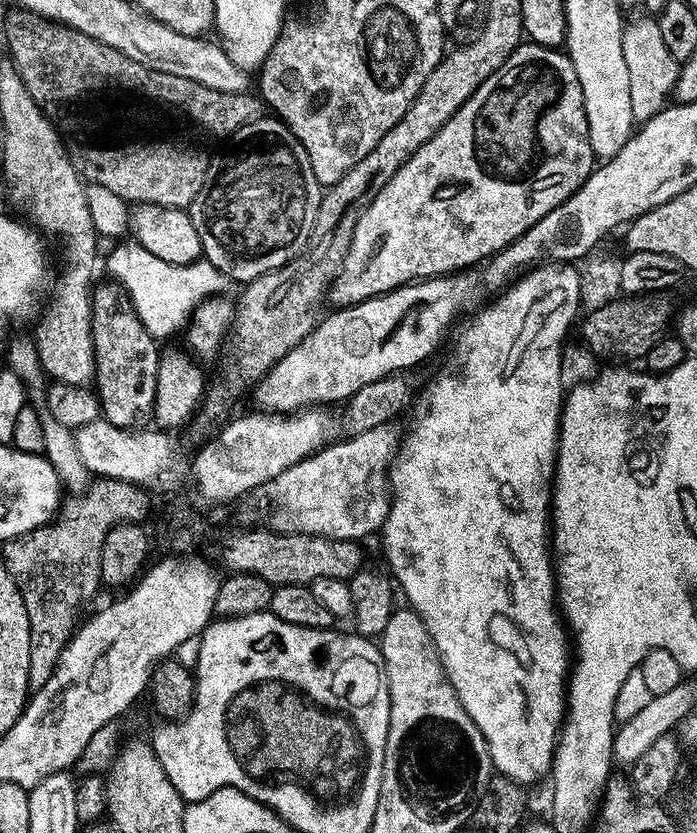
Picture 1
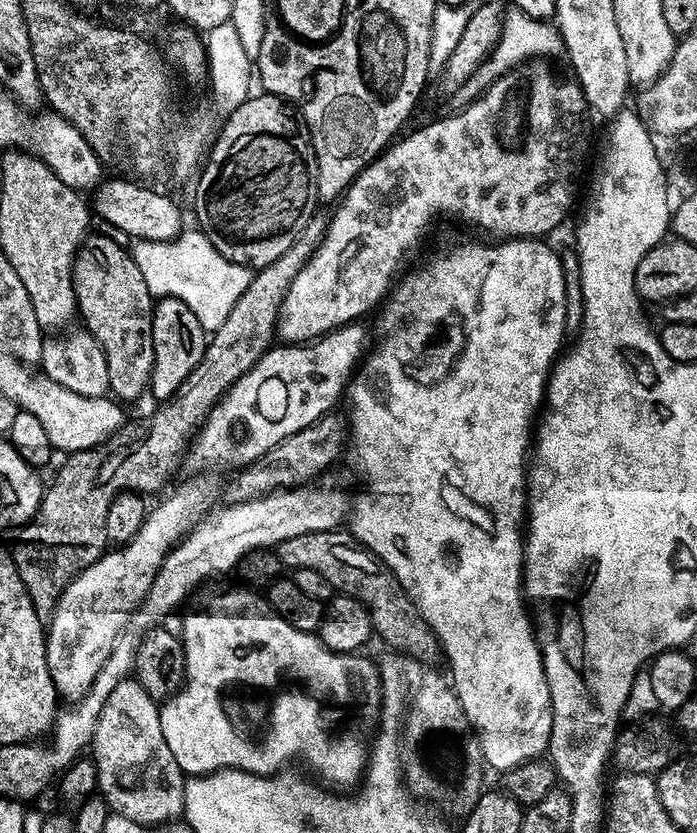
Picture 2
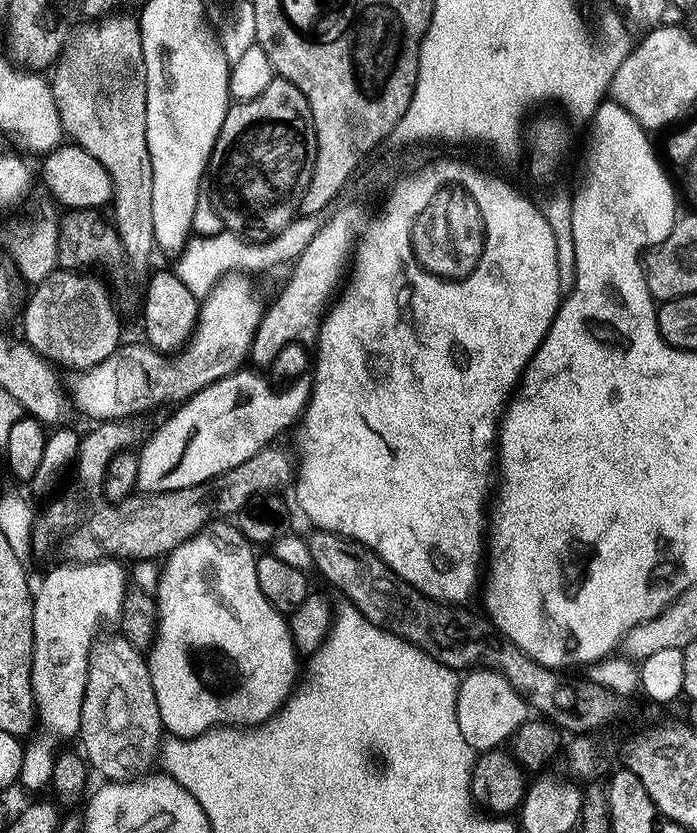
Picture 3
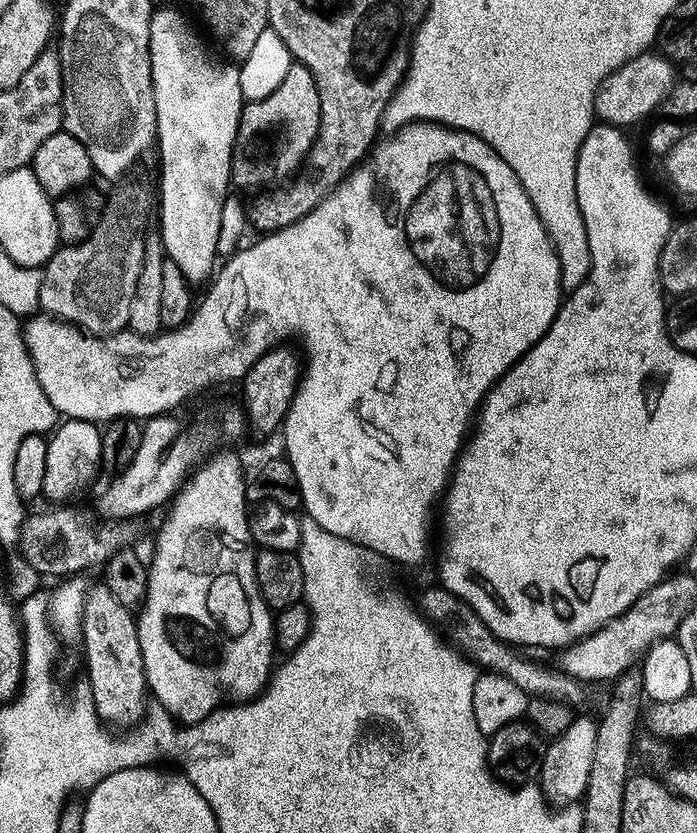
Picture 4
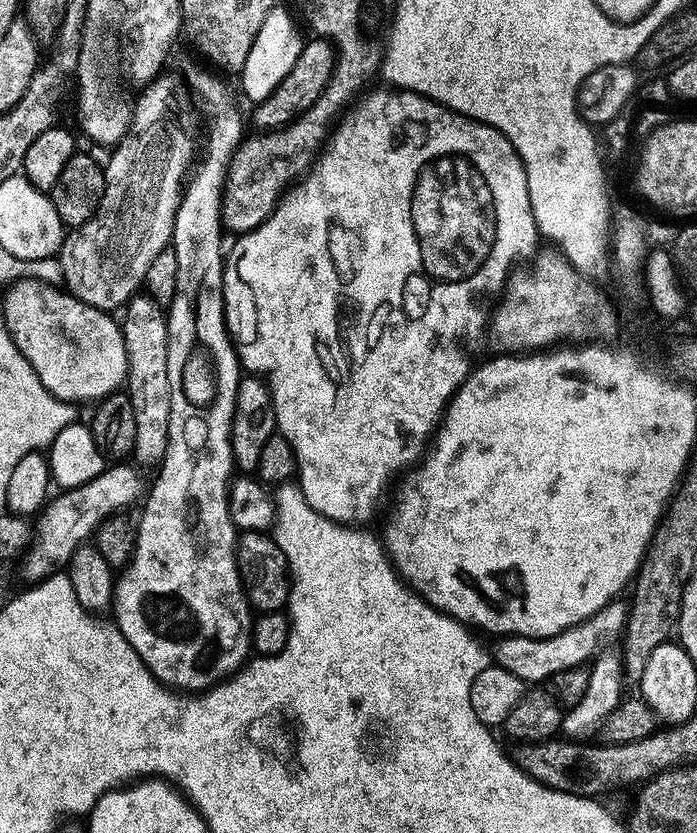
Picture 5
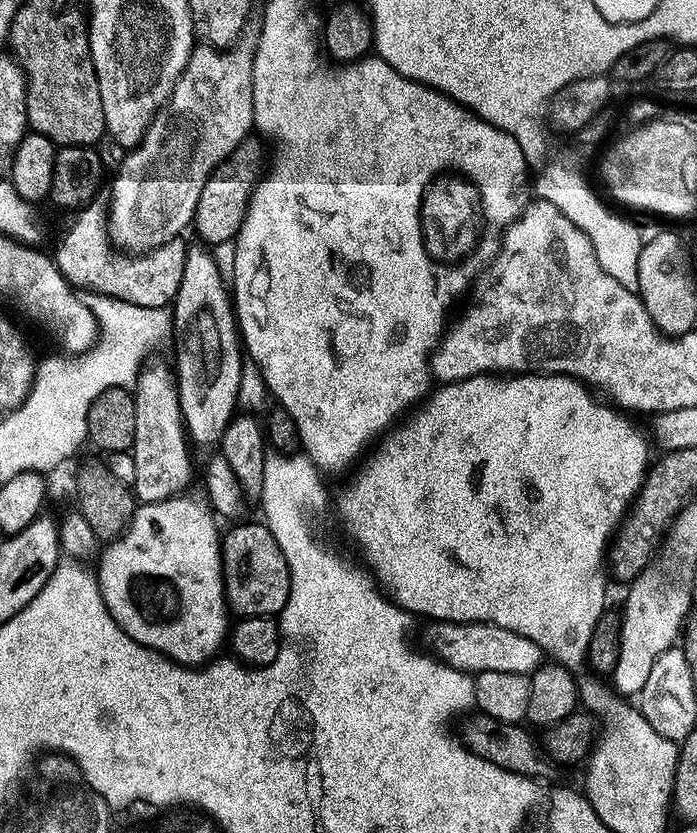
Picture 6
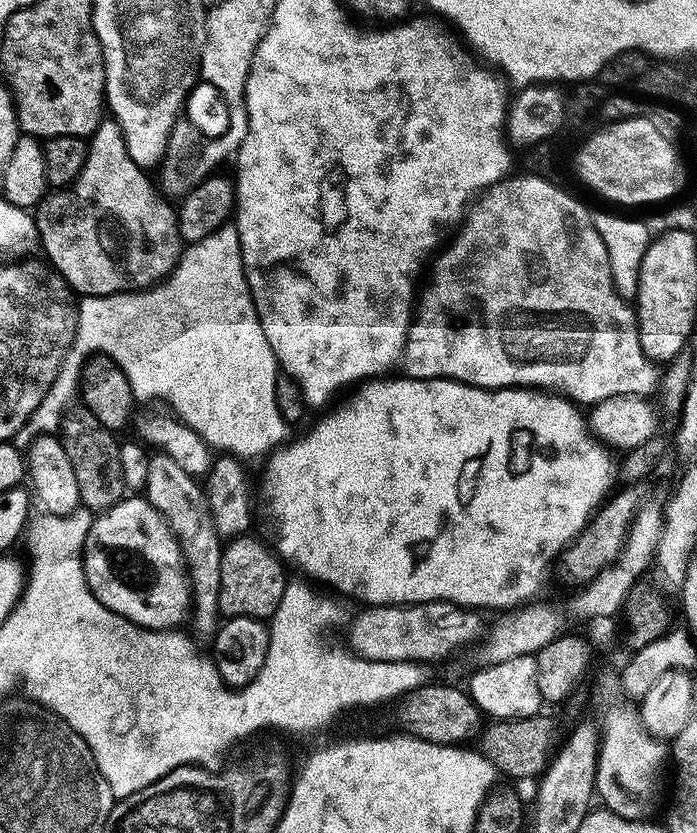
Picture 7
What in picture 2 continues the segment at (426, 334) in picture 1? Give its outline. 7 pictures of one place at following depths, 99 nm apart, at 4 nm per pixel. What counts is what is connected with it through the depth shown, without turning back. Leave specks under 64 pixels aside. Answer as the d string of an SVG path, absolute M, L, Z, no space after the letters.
M360 322L344 324L332 329L325 336L317 336L307 344L284 344L269 348L249 372L242 374L242 378L238 378L234 386L230 386L228 393L214 405L210 415L200 425L200 431L196 433L186 453L186 468L188 464L189 473L200 474L205 470L212 470L208 468L215 464L248 466L272 448L278 447L286 438L305 430L333 411L339 405L336 403L339 402L340 395L343 392L345 395L365 355L364 343L368 340L368 332L362 325Z

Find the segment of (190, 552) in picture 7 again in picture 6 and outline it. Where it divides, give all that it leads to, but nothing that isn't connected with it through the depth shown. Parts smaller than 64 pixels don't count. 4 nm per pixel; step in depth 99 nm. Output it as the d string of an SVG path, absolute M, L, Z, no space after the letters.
M149 361L137 376L133 395L136 429L130 449L134 458L132 489L139 503L168 500L185 491L190 480L188 436L183 426L178 387L171 367Z

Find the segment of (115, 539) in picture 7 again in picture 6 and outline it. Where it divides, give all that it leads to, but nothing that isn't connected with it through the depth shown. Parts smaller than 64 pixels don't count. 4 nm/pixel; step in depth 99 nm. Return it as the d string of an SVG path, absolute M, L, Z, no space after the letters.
M179 494L169 497L168 500L141 503L132 515L132 521L128 523L128 529L117 540L111 541L105 547L108 548L105 552L103 549L99 553L100 569L95 569L94 575L100 582L100 593L104 599L106 610L110 610L110 614L118 622L120 629L130 638L134 638L134 642L138 642L147 648L152 648L155 652L163 652L168 659L176 664L203 666L219 653L216 651L223 644L225 647L226 641L229 639L230 619L228 620L228 616L230 617L230 609L224 599L224 557L220 554L222 532L221 529L216 529L217 517L214 515L212 508L203 499L201 501L195 500L194 497L188 495Z

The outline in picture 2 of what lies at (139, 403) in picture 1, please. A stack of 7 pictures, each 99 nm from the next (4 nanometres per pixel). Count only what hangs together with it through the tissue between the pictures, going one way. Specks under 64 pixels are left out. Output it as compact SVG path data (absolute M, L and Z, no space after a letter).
M95 234L89 235L85 239L84 243L80 246L80 251L76 253L76 263L73 265L72 270L73 283L76 285L76 304L78 307L78 316L82 321L87 331L91 332L95 337L97 343L100 344L105 352L105 357L109 366L110 374L110 388L111 395L115 397L117 401L125 402L124 400L136 400L143 392L147 393L150 388L150 381L152 379L152 367L154 366L154 330L152 329L152 310L154 307L154 297L150 290L147 288L146 280L143 277L142 270L138 268L138 264L135 258L132 257L131 251L126 247L123 248L116 240L111 240L108 236L95 236Z

